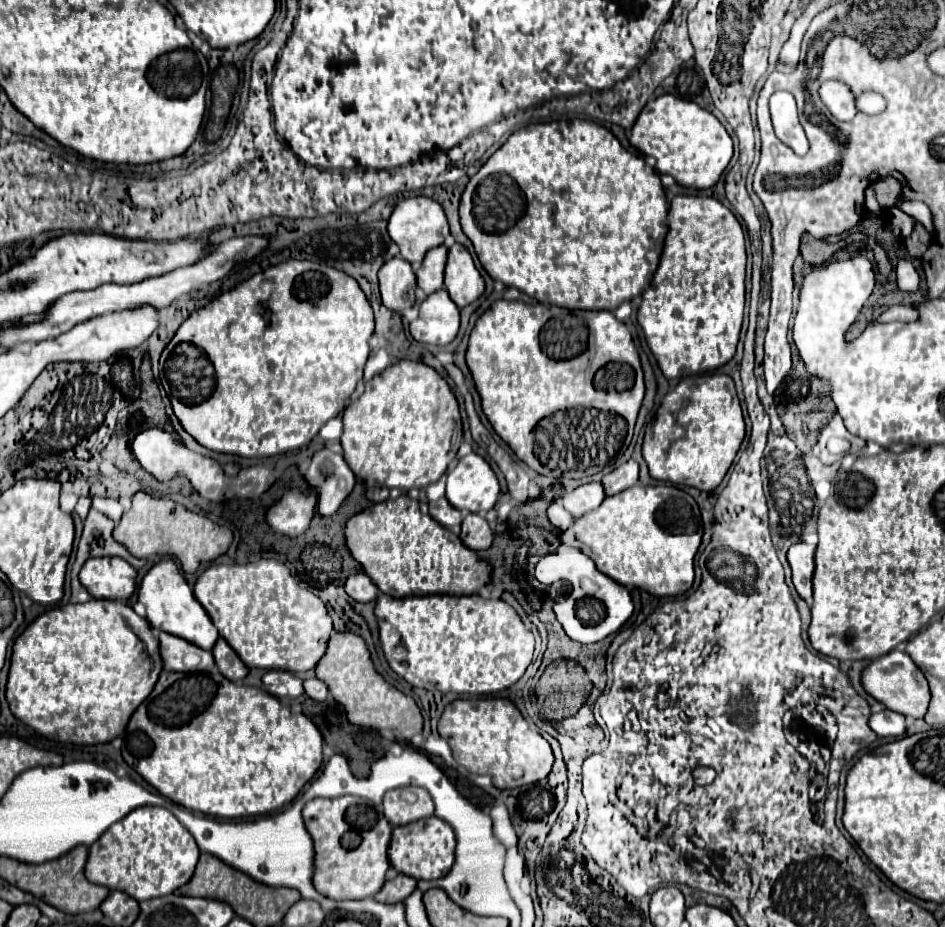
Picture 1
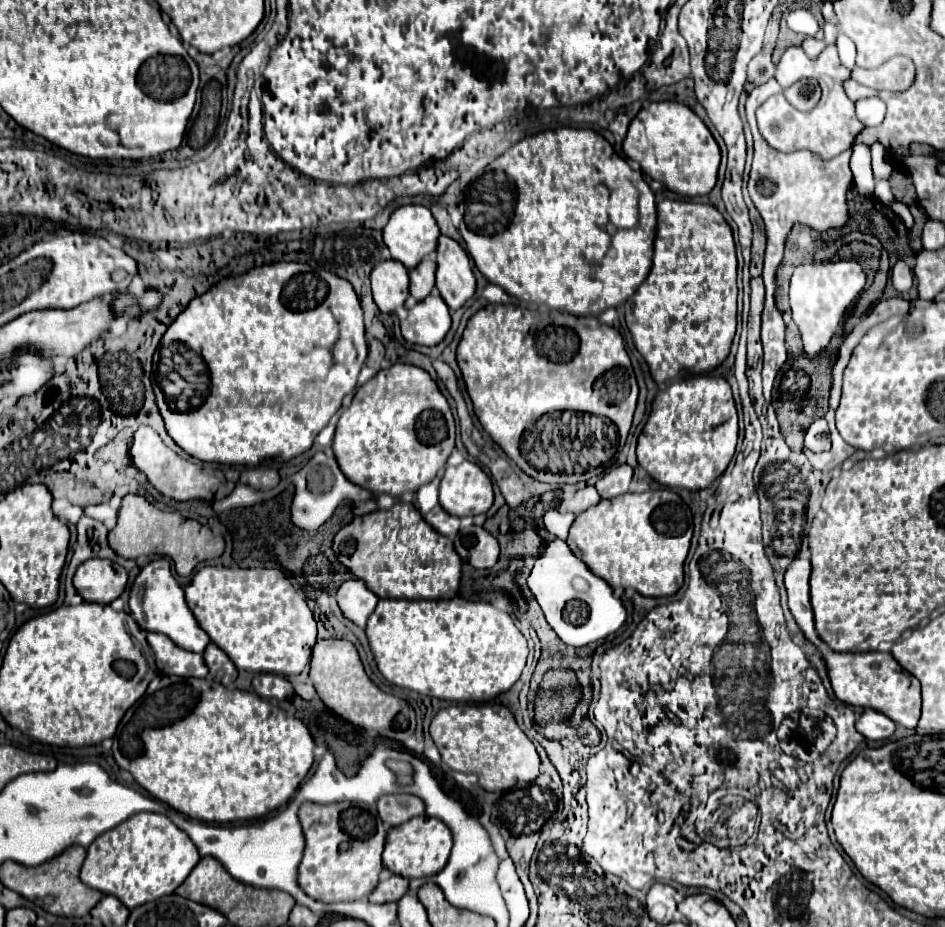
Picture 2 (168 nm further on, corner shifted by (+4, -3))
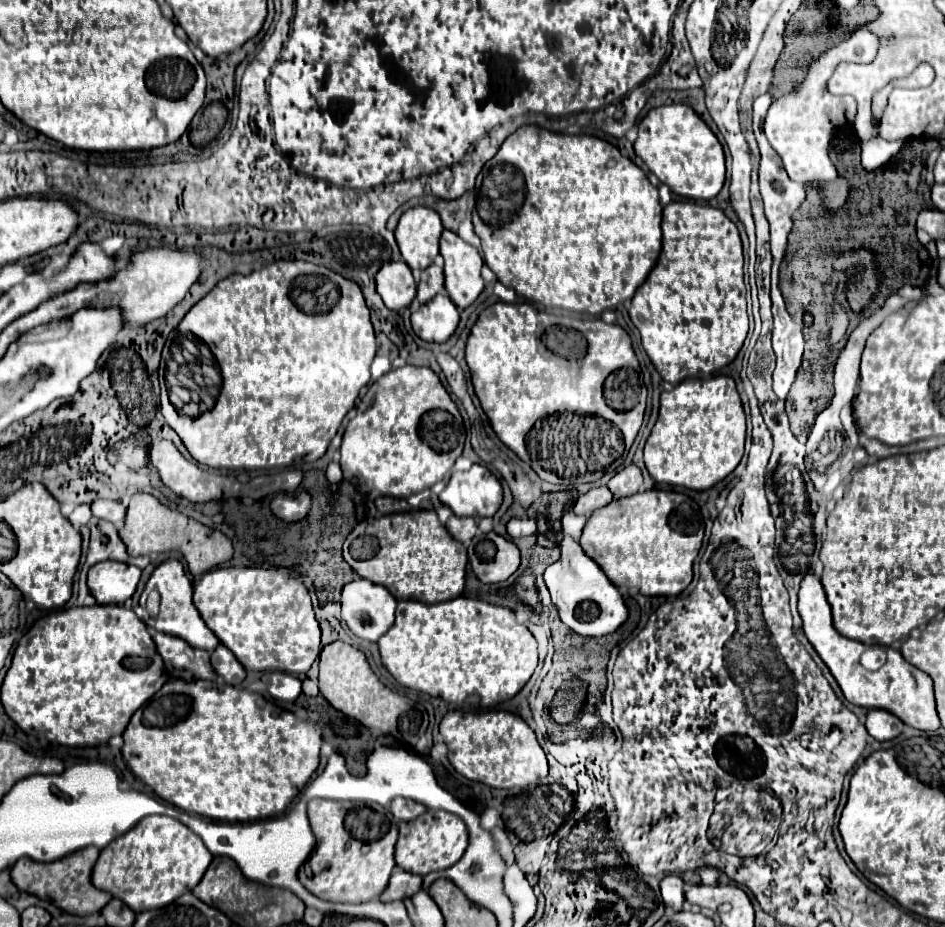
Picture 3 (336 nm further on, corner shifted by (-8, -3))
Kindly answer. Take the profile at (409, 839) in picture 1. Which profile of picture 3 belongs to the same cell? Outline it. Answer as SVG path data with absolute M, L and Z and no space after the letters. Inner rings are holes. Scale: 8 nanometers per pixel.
M427 811L415 821L407 821L399 825L399 841L395 849L397 867L409 873L417 873L425 877L433 871L443 871L455 865L467 849L467 827L465 823L447 811Z

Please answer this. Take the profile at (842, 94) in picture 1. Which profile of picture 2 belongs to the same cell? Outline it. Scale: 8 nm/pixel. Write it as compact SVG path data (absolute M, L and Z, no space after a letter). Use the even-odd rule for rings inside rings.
M827 45L823 53L817 59L809 59L801 47L789 47L781 56L776 65L775 79L779 84L787 88L806 77L815 78L821 85L822 97L815 109L811 111L797 111L783 93L777 93L769 97L759 109L757 109L757 125L763 135L763 139L781 153L793 153L799 149L807 149L821 159L831 159L851 147L857 133L865 129L865 125L855 115L855 105L843 91L843 81L851 75L851 71L841 65L837 47Z

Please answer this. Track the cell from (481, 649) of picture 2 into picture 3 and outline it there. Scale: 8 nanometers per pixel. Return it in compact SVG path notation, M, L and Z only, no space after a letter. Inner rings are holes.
M457 597L435 605L425 605L421 601L399 601L393 627L377 643L385 669L399 685L457 705L465 703L471 695L477 695L487 707L503 703L523 689L537 667L537 641L525 625L515 621L515 613L507 607L497 607L469 597Z

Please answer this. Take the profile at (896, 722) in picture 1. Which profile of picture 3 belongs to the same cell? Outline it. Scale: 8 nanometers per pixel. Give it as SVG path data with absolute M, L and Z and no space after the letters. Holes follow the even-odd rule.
M869 709L865 727L877 741L889 741L901 733L903 721L885 709Z

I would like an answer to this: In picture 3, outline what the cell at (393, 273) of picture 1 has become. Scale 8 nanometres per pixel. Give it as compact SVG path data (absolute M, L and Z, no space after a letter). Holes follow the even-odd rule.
M403 261L385 263L375 275L377 291L389 309L405 309L415 299L417 281Z

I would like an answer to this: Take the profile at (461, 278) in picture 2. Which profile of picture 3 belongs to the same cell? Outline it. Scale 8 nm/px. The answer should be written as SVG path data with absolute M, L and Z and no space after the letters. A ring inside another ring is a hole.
M443 231L441 255L445 257L445 289L451 301L459 309L465 309L483 291L481 279L483 259L473 245L465 243L453 231Z

